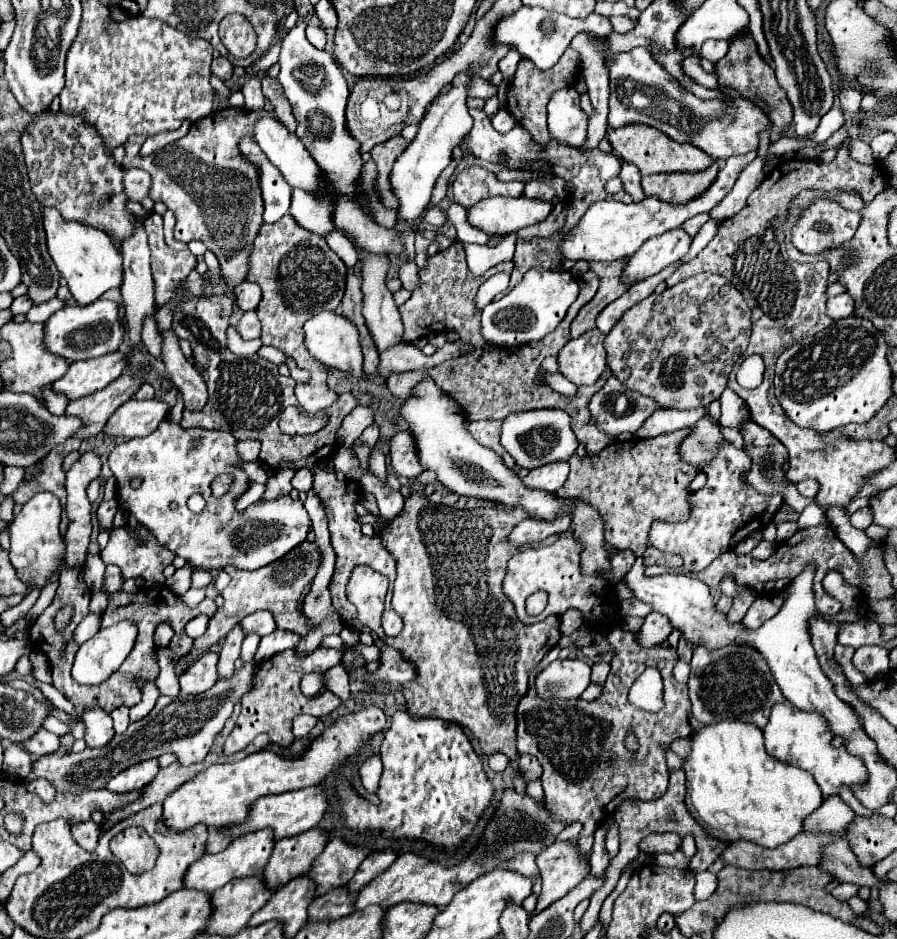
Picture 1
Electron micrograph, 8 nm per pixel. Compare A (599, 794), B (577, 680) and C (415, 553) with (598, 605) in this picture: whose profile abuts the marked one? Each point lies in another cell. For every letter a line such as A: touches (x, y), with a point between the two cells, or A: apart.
A: touches (612, 629)
B: apart
C: touches (504, 578)

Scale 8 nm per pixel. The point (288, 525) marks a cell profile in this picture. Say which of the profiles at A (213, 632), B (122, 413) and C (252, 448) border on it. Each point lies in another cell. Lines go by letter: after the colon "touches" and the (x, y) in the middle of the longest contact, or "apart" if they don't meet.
A: touches (266, 564)
B: touches (149, 433)
C: touches (236, 450)

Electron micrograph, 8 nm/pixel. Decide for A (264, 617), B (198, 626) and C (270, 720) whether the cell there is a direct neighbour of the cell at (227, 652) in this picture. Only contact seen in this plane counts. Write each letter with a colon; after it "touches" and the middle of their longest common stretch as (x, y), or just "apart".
A: touches (243, 627)
B: apart
C: apart

